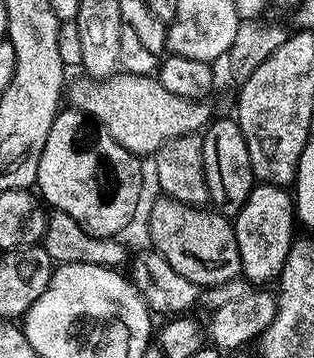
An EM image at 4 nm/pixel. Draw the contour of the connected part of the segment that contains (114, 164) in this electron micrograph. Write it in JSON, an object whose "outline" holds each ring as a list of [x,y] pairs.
{"outline":[[[63,108],[55,115],[53,128],[49,128],[49,140],[45,140],[35,180],[38,193],[41,198],[43,193],[48,207],[61,213],[68,213],[95,238],[114,238],[122,235],[121,232],[127,225],[132,225],[138,194],[141,192],[142,168],[140,159],[129,153],[107,131],[107,127],[92,120],[82,109]]]}

